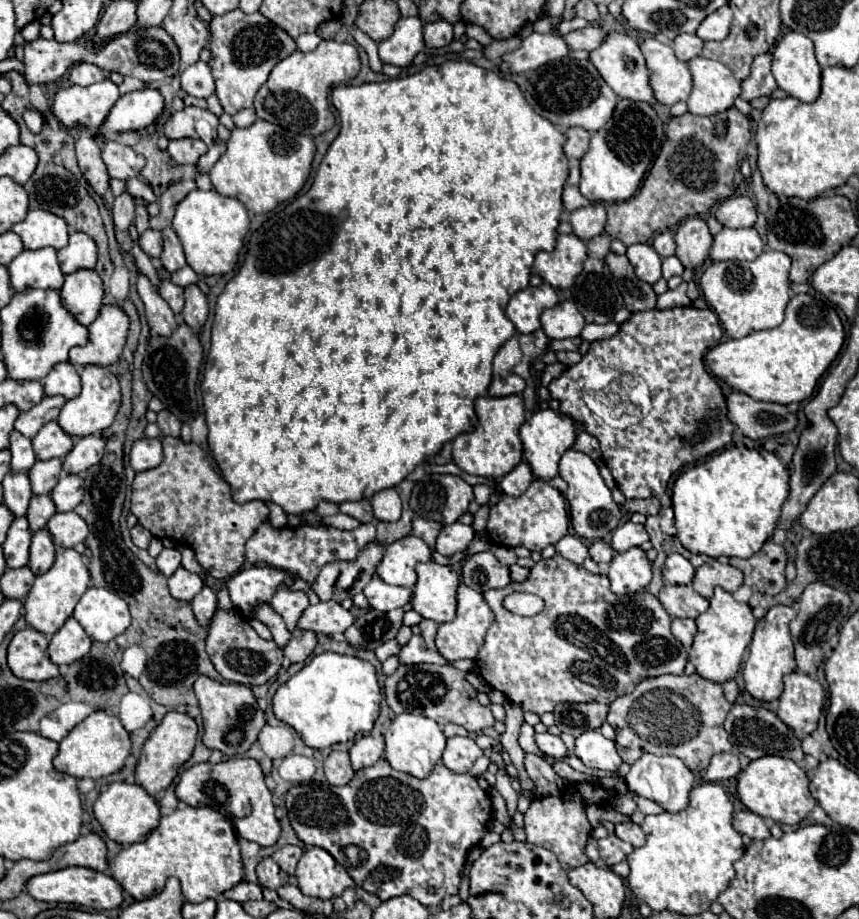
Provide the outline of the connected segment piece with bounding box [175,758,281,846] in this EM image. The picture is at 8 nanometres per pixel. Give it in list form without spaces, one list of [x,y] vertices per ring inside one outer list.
[[[229,758],[219,764],[195,764],[181,774],[175,794],[189,806],[209,806],[213,810],[225,812],[235,820],[237,834],[245,840],[257,842],[259,846],[273,846],[281,836],[273,794],[265,784],[265,774],[259,762],[253,758]]]

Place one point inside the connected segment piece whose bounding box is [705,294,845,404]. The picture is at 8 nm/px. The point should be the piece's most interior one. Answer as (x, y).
(784, 364)

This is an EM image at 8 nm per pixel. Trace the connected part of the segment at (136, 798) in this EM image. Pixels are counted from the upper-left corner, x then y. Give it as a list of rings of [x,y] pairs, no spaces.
[[[113,782],[105,792],[101,792],[101,796],[95,800],[93,812],[107,836],[121,844],[135,844],[145,840],[145,836],[153,832],[153,828],[157,828],[161,820],[161,808],[157,800],[151,794],[147,794],[145,788],[141,788],[141,784],[127,782]]]

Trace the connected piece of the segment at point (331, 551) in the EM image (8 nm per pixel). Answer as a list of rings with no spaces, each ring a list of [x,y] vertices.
[[[265,520],[257,532],[249,538],[245,546],[245,558],[251,564],[271,564],[275,568],[283,568],[291,572],[293,576],[299,576],[307,580],[309,584],[319,574],[321,566],[333,562],[333,560],[353,560],[357,552],[375,538],[375,524],[367,522],[361,524],[355,530],[343,532],[337,528],[311,528],[311,526],[299,526],[299,528],[273,528],[269,520]]]

